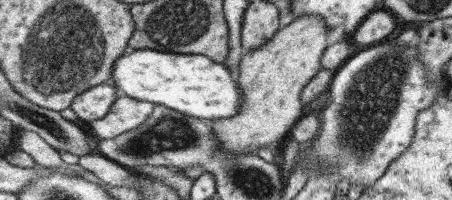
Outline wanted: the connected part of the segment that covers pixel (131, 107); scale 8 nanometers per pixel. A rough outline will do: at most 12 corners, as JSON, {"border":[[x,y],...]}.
{"border":[[119,93],[108,113],[88,122],[98,138],[131,131],[153,105]]}

